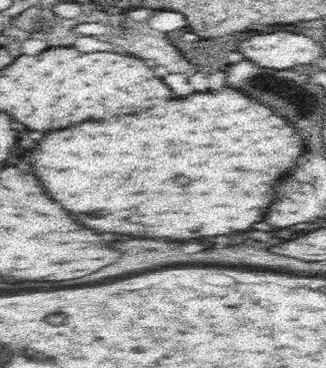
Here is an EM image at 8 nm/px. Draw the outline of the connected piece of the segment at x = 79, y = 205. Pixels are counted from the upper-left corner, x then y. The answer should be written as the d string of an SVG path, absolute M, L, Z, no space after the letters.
M224 87L220 93L192 93L188 97L166 101L164 105L156 105L154 109L142 111L142 115L86 121L68 129L52 131L30 153L34 159L36 177L40 179L46 193L50 193L52 199L56 199L70 215L74 215L76 221L86 223L86 227L96 231L128 233L128 235L140 235L140 237L148 235L148 237L192 239L192 237L216 237L216 235L228 235L234 231L248 231L254 223L264 221L264 215L268 213L268 205L276 199L274 185L280 181L282 173L288 173L292 167L298 165L302 151L304 151L304 143L294 125L284 121L284 117L280 117L272 107L252 99L250 95L234 87Z

